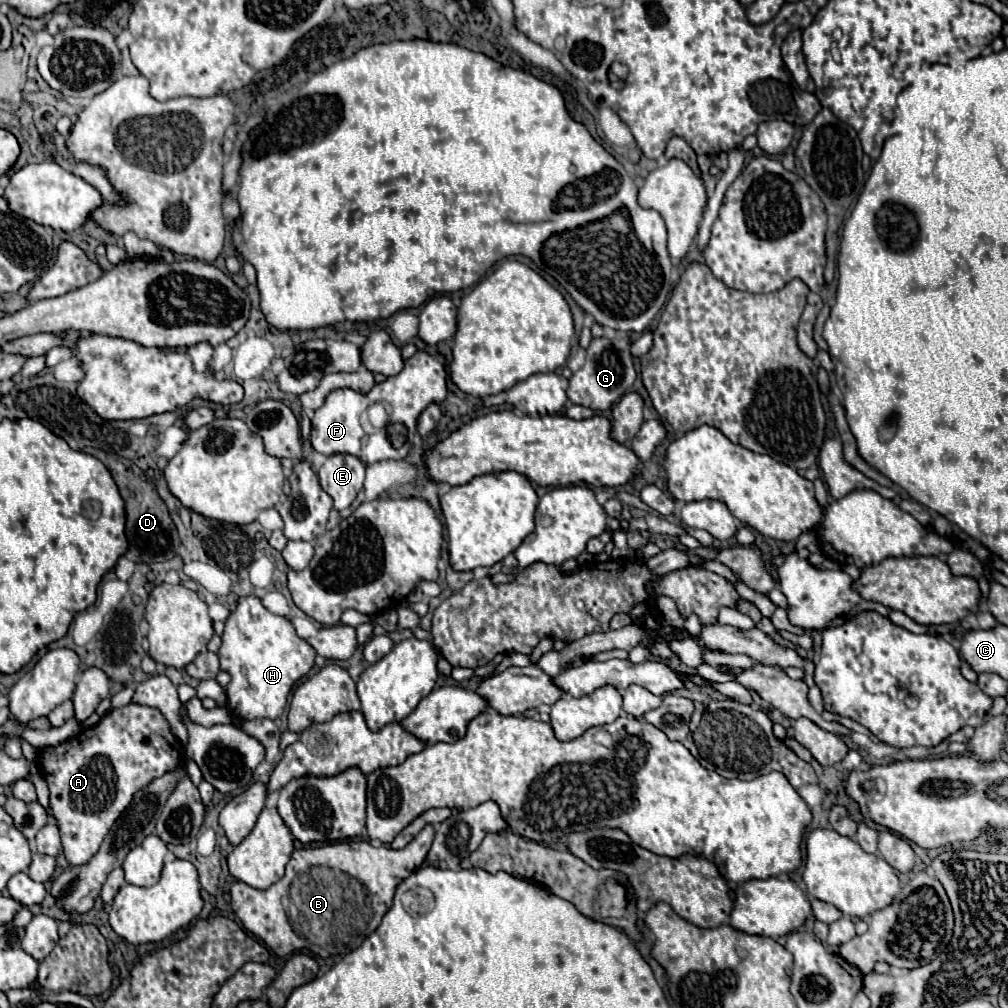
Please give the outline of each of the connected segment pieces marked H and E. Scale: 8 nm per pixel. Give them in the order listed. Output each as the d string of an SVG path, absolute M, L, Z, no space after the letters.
M247 596L247 598L239 598L235 612L231 612L231 616L227 618L225 632L223 632L223 644L217 652L217 656L221 662L221 670L227 670L231 674L231 682L227 684L229 710L243 720L257 720L257 718L275 720L283 714L287 696L293 690L293 686L315 666L317 652L303 638L297 636L297 632L289 620L285 620L283 616L277 616L277 614L271 614L261 604L259 598Z
M331 454L319 468L321 488L333 498L337 510L345 510L363 490L365 464L351 454Z

